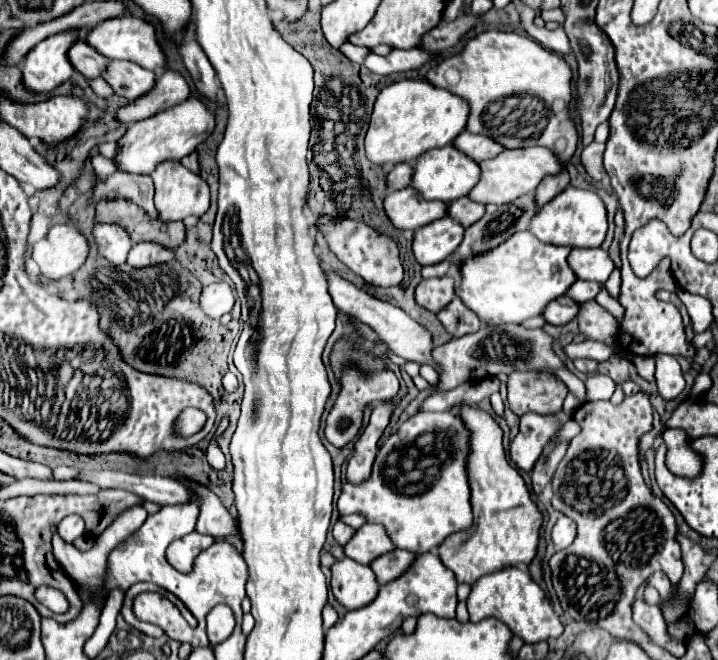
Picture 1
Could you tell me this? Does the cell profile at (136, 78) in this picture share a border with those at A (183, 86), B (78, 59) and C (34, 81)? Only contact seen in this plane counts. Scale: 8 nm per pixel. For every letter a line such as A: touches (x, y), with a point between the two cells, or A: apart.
A: touches (150, 90)
B: touches (106, 68)
C: apart

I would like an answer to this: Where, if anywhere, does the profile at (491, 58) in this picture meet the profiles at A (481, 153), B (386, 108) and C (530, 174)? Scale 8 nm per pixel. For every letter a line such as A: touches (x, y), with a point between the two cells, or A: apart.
A: touches (487, 136)
B: touches (464, 99)
C: touches (540, 145)

